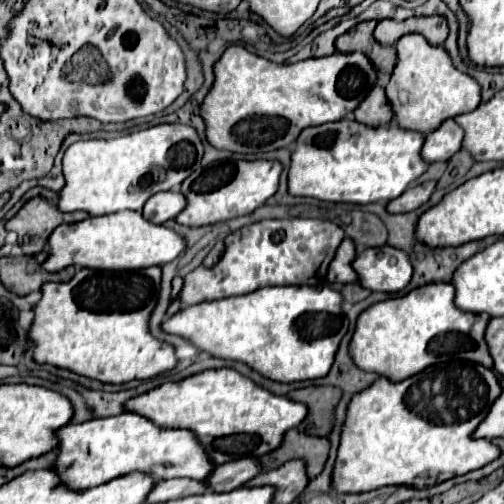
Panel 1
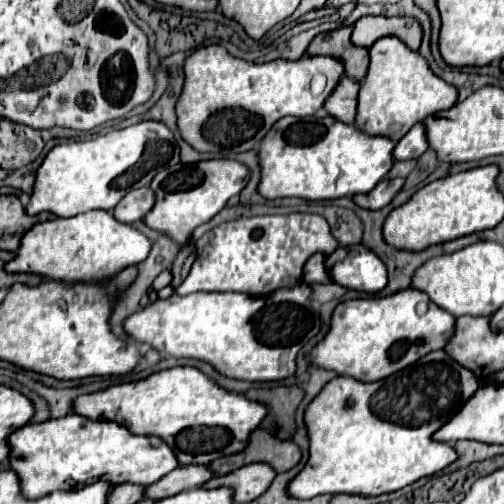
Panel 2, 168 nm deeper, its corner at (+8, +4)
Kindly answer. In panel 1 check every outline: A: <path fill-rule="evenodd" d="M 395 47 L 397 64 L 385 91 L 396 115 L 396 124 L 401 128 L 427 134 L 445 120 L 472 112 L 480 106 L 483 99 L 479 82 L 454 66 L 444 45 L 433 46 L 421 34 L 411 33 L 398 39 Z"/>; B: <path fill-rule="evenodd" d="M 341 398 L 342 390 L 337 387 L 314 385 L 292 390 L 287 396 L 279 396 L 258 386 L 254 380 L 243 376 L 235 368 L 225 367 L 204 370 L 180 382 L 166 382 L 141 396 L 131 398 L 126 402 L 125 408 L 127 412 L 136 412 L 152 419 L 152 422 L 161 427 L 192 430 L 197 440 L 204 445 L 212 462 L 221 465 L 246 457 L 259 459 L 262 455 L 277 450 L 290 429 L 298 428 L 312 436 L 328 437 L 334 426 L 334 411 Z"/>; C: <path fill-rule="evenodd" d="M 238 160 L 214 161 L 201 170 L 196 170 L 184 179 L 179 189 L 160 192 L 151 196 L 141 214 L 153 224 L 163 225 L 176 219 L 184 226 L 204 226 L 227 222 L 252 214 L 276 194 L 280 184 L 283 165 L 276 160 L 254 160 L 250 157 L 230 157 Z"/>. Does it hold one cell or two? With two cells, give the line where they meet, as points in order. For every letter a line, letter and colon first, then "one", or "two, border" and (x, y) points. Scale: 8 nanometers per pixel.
A: one
B: two, border (286, 396), (296, 401), (301, 401), (308, 409), (307, 415), (298, 427)
C: two, border (179, 188), (179, 191), (185, 198), (186, 205), (174, 218)

